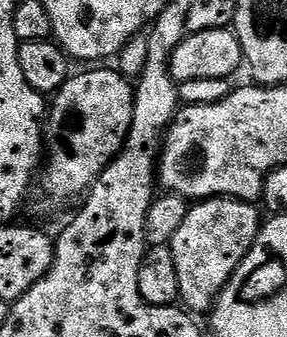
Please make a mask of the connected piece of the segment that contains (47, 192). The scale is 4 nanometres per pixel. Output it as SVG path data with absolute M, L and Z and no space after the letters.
M87 68L84 69L87 70L84 74L72 73L67 83L50 99L49 109L42 123L45 161L29 191L29 202L43 214L55 214L58 210L65 209L75 197L78 199L86 195L104 168L118 156L127 143L135 107L135 86L118 69L103 69L107 68Z

